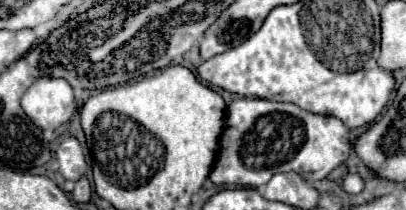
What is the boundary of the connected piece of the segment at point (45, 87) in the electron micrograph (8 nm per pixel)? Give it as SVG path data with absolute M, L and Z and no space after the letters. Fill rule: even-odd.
M44 77L22 97L22 109L40 129L58 129L76 111L74 93L66 79Z

